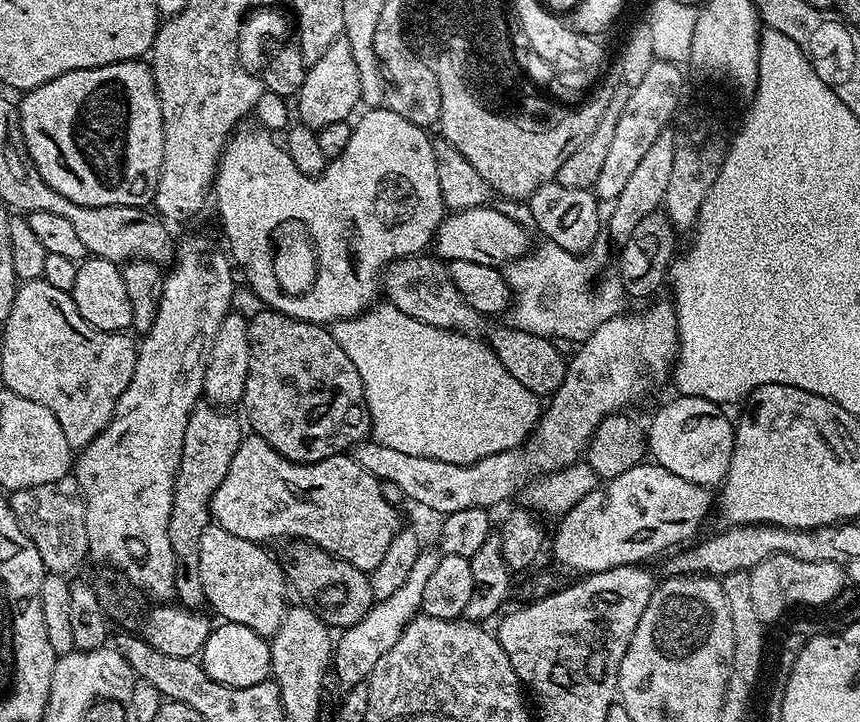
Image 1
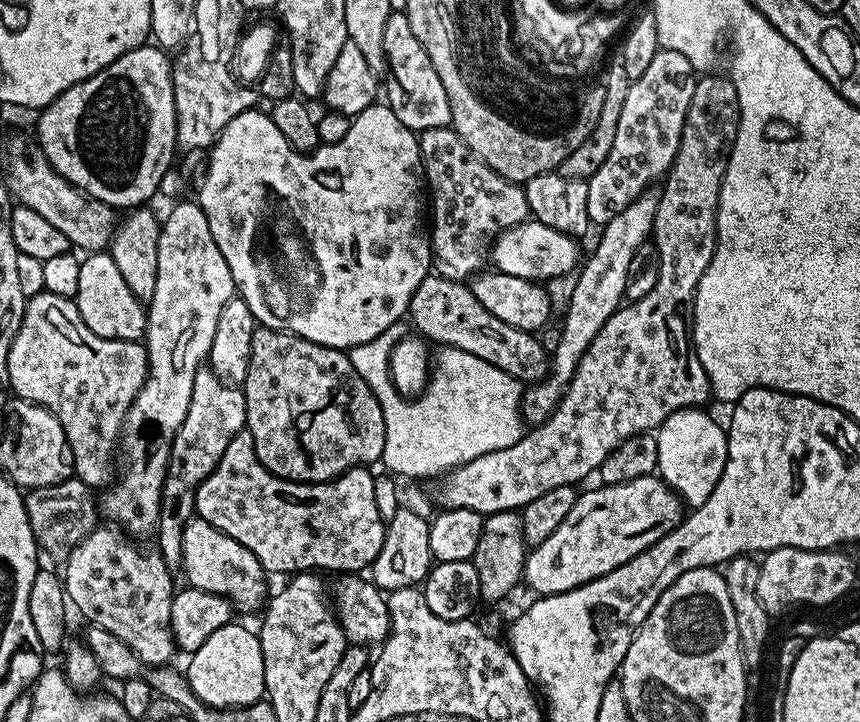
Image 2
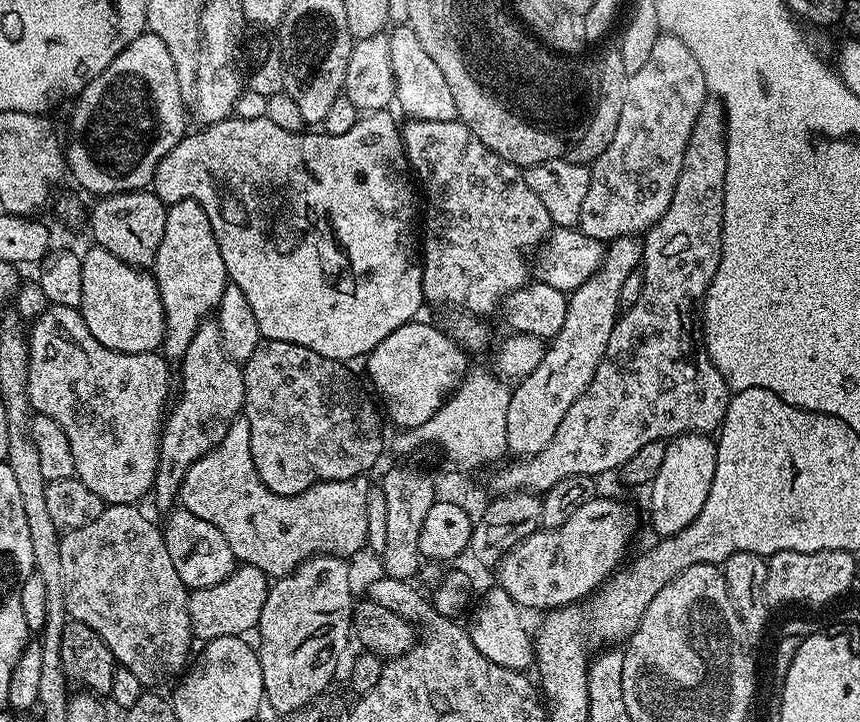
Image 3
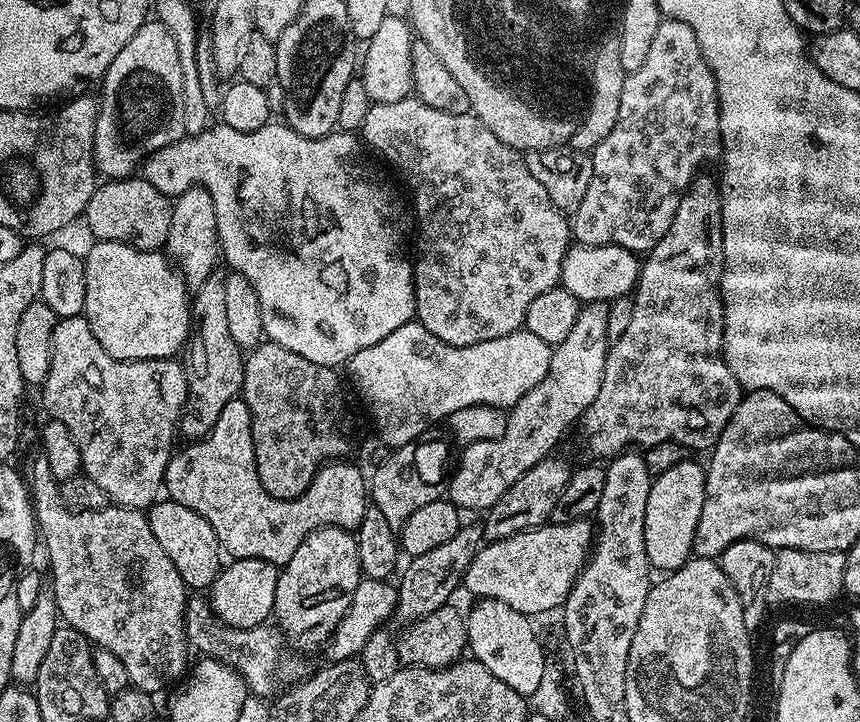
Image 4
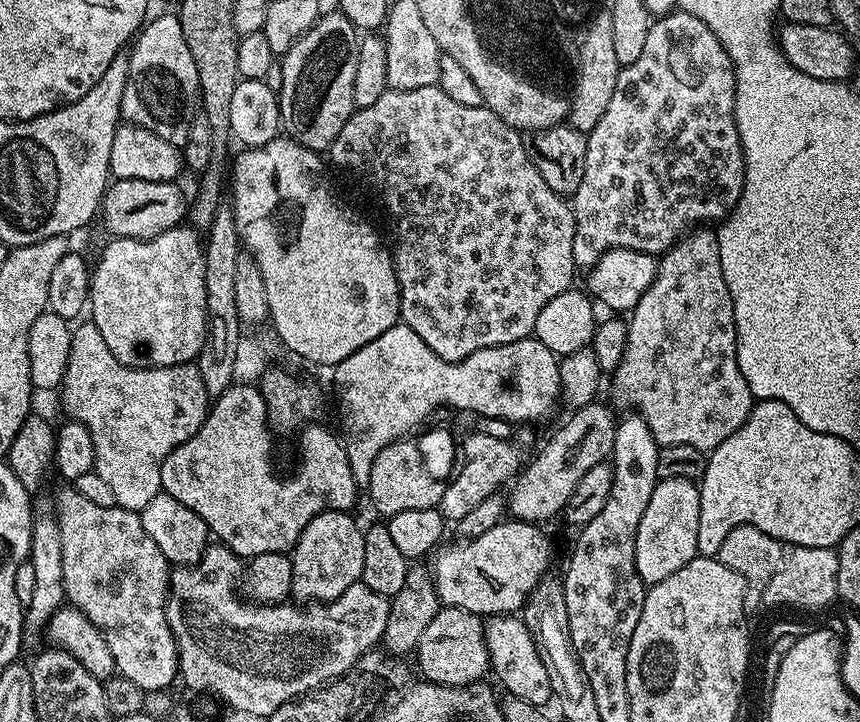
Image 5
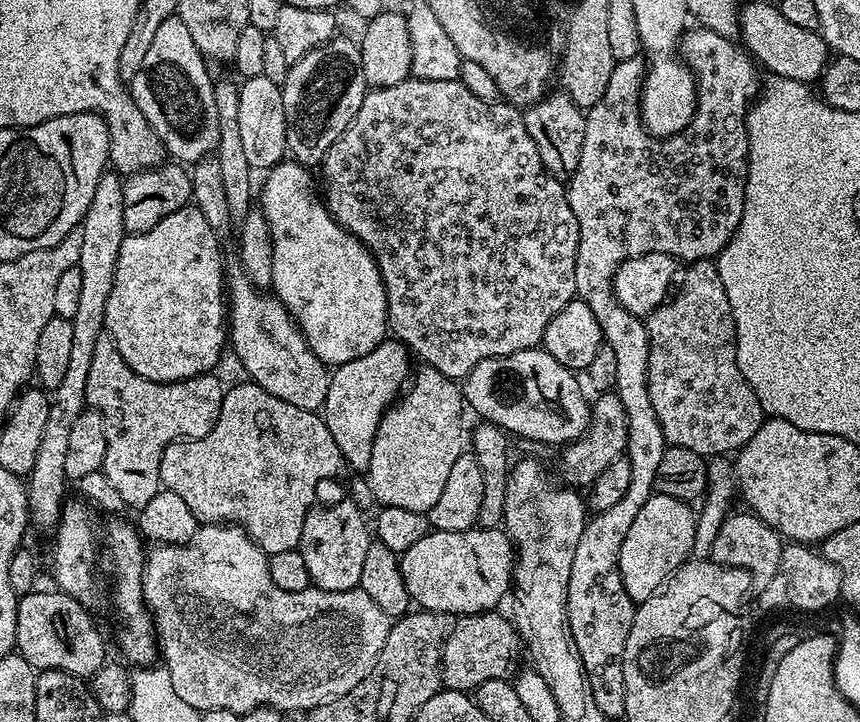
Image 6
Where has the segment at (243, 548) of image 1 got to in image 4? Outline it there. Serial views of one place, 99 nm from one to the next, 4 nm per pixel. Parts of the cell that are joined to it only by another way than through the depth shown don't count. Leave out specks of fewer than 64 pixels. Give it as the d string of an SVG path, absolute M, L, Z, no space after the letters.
M170 498L157 500L147 509L146 515L150 530L154 530L154 538L158 538L158 546L166 550L166 558L174 562L174 570L182 574L184 585L192 590L211 588L222 567L222 549L214 530L210 530L210 522L206 522L202 514L190 510L190 506L182 506Z

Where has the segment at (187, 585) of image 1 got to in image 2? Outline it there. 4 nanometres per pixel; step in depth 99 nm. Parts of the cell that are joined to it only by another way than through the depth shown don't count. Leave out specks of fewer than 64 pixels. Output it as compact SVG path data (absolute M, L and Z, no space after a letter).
M201 366L194 374L194 394L190 394L190 410L186 410L186 418L182 418L182 426L172 443L170 458L166 466L166 478L162 486L162 498L160 499L160 521L156 524L154 533L155 539L160 539L158 551L166 566L174 574L183 569L182 562L182 534L186 522L193 519L196 510L196 491L198 486L212 473L214 466L226 454L226 446L230 446L234 434L245 431L246 428L246 398L243 391L237 385L228 384L218 374L214 374L212 369Z

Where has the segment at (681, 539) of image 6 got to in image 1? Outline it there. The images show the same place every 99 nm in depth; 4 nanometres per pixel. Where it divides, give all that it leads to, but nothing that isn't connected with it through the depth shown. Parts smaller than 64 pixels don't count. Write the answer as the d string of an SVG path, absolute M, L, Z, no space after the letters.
M677 395L676 400L664 404L656 412L652 425L646 428L647 451L655 463L670 474L686 478L686 482L705 486L723 485L730 470L736 430L733 421L723 416L721 405L697 396Z

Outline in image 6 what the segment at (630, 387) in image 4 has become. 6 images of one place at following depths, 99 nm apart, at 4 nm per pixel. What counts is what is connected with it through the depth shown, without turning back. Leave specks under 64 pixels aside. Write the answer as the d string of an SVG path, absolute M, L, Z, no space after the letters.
M711 259L693 260L687 265L688 268L678 280L678 287L674 295L656 307L646 317L648 325L648 337L650 338L650 362L648 363L648 389L650 390L650 402L654 406L654 414L658 414L658 422L662 426L662 434L665 441L674 447L685 447L687 450L694 450L694 453L705 458L720 458L729 452L735 454L740 451L754 434L758 434L761 424L766 419L764 407L758 402L754 390L746 382L742 370L738 370L738 358L736 357L736 327L734 326L734 314L730 310L730 298L726 298L726 286L722 286L722 278L718 278L718 270Z

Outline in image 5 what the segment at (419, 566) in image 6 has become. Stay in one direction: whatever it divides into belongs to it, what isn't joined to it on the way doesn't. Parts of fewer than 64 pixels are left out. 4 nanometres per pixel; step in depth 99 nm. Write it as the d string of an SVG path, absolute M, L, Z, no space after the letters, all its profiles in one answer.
M505 518L494 530L486 530L486 534L473 536L467 542L456 542L460 544L452 544L449 548L441 547L434 556L436 565L430 568L441 605L470 610L481 618L519 613L528 603L529 594L545 579L547 572L544 571L552 560L552 544L540 528L543 527L526 520Z

